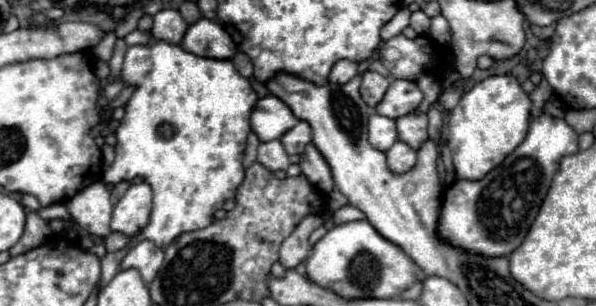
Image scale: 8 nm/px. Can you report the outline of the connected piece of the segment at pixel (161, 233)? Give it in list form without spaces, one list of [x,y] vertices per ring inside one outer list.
[[[156,42],[154,46],[130,46],[124,56],[122,78],[126,84],[134,84],[138,88],[128,100],[126,116],[116,130],[116,160],[104,172],[104,182],[118,184],[122,180],[132,182],[134,178],[142,178],[154,190],[154,208],[148,226],[132,236],[128,246],[108,252],[102,258],[102,286],[118,274],[122,258],[138,242],[150,240],[156,246],[166,248],[178,236],[202,230],[214,222],[214,212],[220,210],[226,200],[236,196],[236,190],[244,180],[246,170],[242,158],[250,132],[250,114],[258,102],[250,82],[238,74],[232,62],[200,58],[168,42]]]

